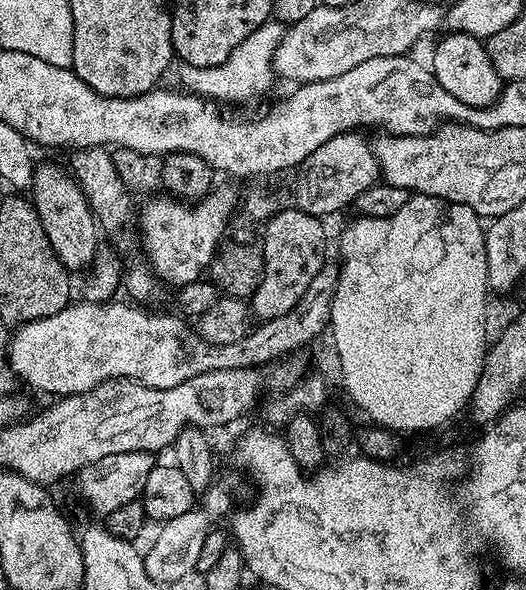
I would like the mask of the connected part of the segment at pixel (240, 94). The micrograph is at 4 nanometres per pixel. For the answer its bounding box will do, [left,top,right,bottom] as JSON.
[178,18,284,102]

